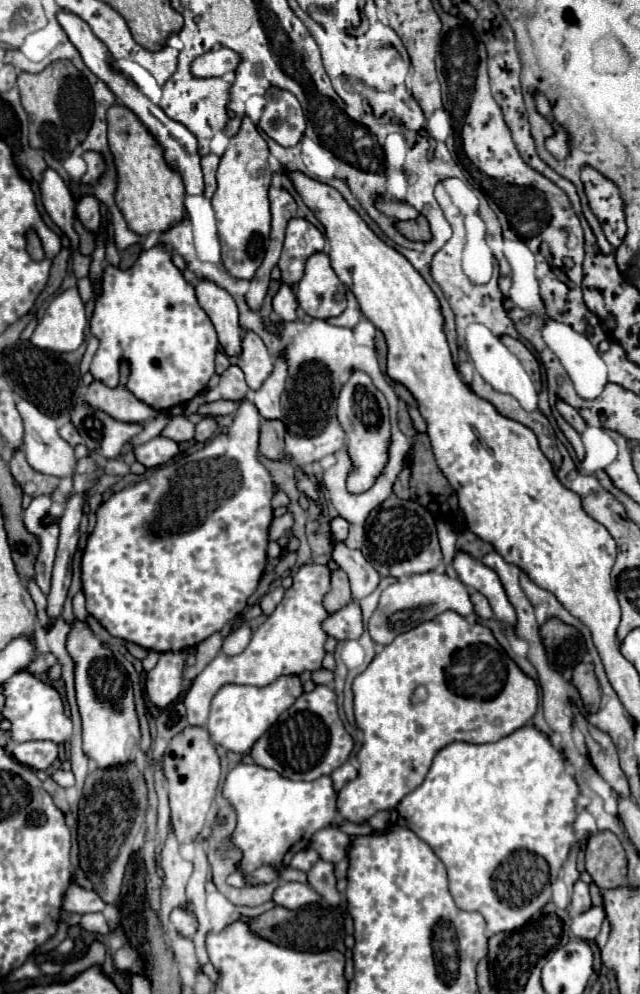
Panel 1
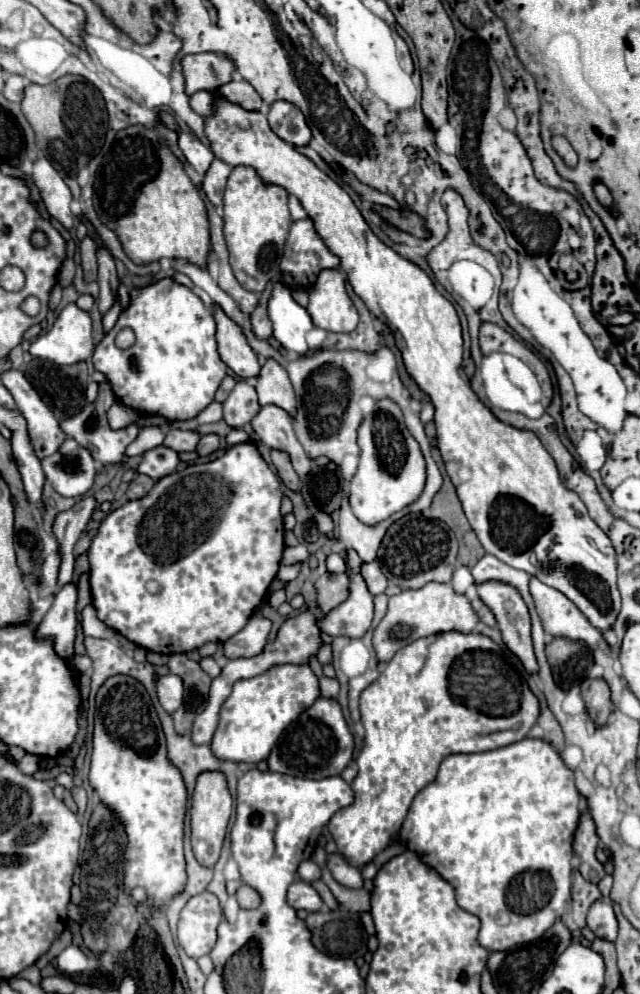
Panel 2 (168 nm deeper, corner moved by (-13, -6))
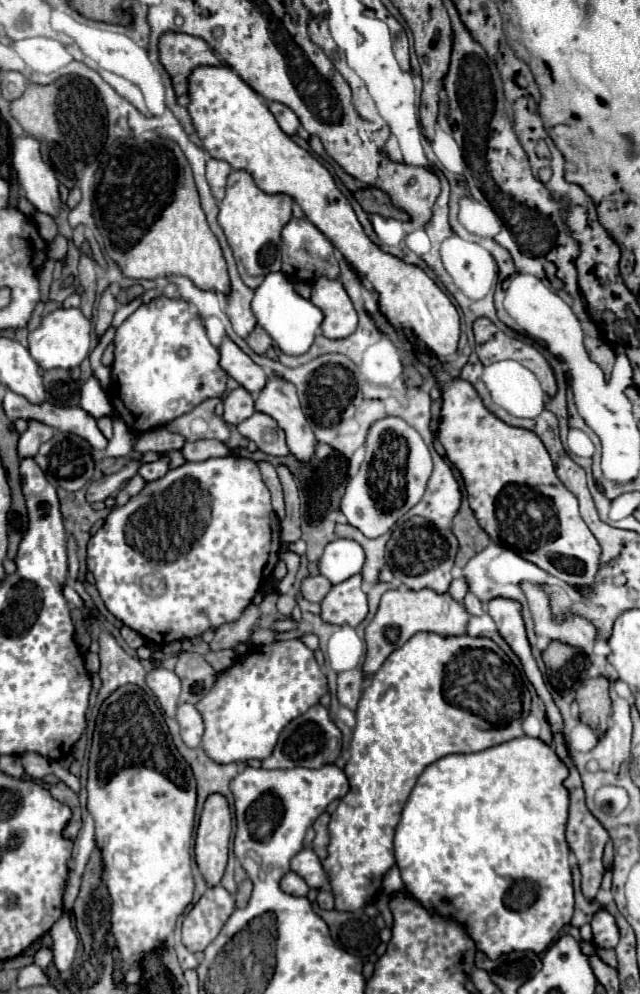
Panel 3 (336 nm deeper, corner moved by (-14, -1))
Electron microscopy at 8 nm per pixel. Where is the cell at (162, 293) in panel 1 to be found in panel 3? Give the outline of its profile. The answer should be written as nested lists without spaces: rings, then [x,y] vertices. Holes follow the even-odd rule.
[[[155,297],[147,305],[141,305],[117,327],[113,345],[115,359],[111,365],[111,385],[107,395],[115,413],[127,423],[127,427],[135,429],[135,433],[161,427],[175,417],[189,413],[205,399],[221,397],[225,391],[227,373],[219,365],[219,351],[209,341],[199,313],[195,313],[195,309],[183,299]]]

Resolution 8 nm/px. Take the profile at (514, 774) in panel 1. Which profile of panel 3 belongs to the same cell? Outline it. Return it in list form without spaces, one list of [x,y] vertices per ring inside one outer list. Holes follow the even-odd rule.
[[[517,737],[507,743],[489,747],[485,751],[477,753],[459,753],[459,755],[447,755],[431,763],[423,775],[417,779],[417,785],[413,787],[409,801],[403,809],[401,821],[395,831],[395,861],[401,869],[401,879],[407,887],[407,891],[417,897],[425,907],[437,907],[443,915],[455,917],[459,923],[463,923],[471,937],[477,943],[477,949],[483,951],[487,957],[497,959],[503,953],[511,951],[545,951],[551,941],[557,937],[557,933],[571,921],[573,917],[573,881],[571,881],[571,869],[569,869],[569,847],[565,841],[565,825],[567,825],[567,789],[563,781],[567,779],[567,765],[559,761],[557,753],[543,743],[541,739],[533,737]],[[443,899],[449,899],[449,903],[441,903]]]

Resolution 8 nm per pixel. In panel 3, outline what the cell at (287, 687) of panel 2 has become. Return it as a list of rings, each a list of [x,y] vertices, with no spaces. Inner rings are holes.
[[[275,641],[271,645],[257,647],[255,651],[239,657],[227,671],[223,671],[209,695],[197,703],[197,709],[205,719],[205,735],[201,747],[215,763],[265,759],[271,755],[283,727],[305,713],[311,705],[319,703],[325,693],[327,677],[321,673],[313,651],[307,649],[301,641]]]

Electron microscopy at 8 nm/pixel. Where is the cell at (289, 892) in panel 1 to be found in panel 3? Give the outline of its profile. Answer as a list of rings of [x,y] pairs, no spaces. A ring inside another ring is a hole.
[[[293,871],[281,879],[281,889],[289,895],[295,895],[295,897],[305,897],[309,893],[309,885],[303,881],[303,877],[299,877]]]

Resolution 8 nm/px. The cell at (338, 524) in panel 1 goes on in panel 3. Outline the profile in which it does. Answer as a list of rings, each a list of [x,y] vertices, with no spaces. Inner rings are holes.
[[[349,577],[347,581],[333,585],[327,597],[321,601],[321,619],[331,625],[357,627],[367,617],[367,595],[361,589],[363,577]]]

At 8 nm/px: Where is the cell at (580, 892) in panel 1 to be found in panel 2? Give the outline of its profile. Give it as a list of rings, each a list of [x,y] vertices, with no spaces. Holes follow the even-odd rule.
[[[598,900],[590,906],[588,912],[588,928],[602,940],[616,940],[618,934],[618,922],[612,910],[612,904],[608,900]]]

